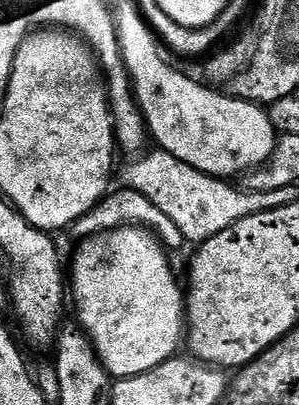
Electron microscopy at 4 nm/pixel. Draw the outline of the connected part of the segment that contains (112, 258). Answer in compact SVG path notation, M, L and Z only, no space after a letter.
M119 227L86 239L78 247L81 248L73 259L73 275L71 271L71 303L77 306L80 330L93 344L102 367L114 380L119 380L147 373L174 358L178 354L177 346L180 343L182 346L187 331L185 299L169 268L170 256L157 235L143 227Z

